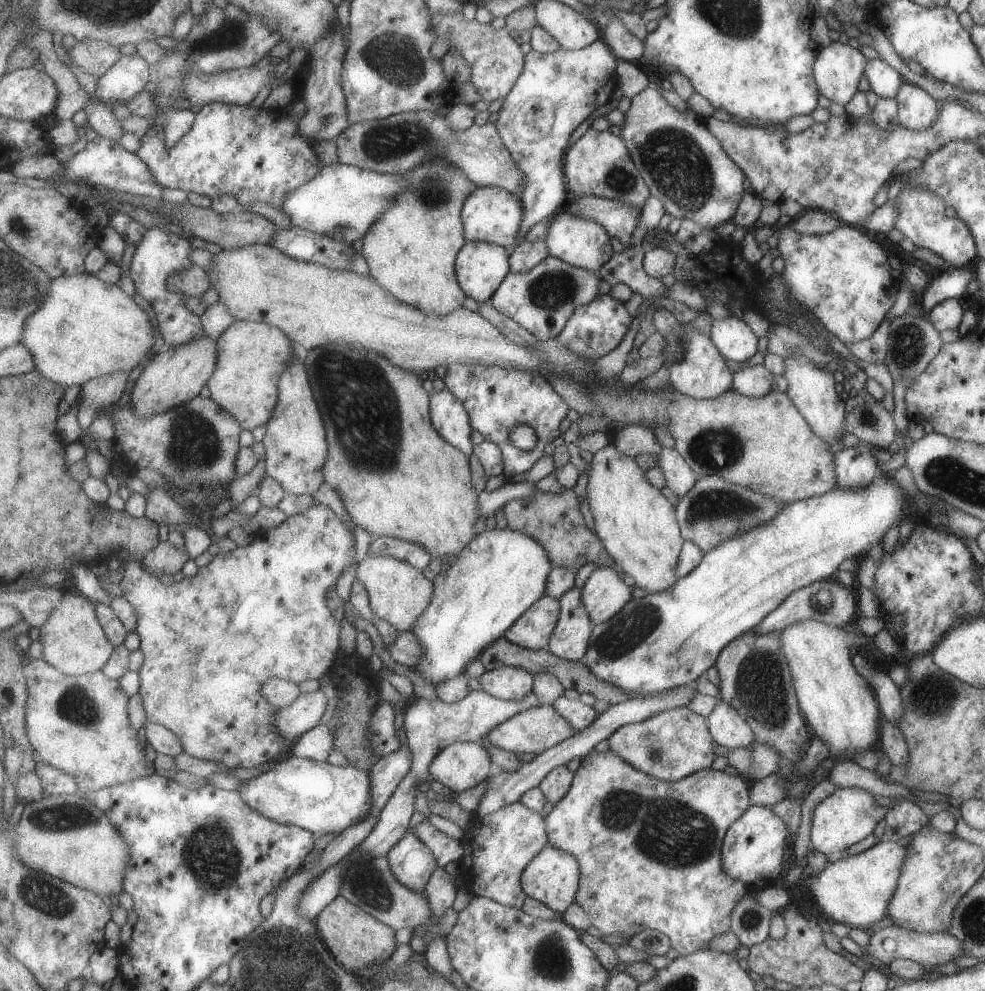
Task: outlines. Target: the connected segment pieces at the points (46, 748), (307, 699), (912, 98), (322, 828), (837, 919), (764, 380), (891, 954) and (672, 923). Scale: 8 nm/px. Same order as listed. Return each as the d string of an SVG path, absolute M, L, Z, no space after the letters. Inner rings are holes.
M25 653L25 657L24 668L30 691L28 728L39 758L74 776L80 782L84 794L153 775L148 775L146 746L142 748L139 730L130 722L130 696L121 680L108 676L103 670L80 676L69 675L46 659L36 660L29 653Z
M324 690L303 693L295 704L280 709L280 713L274 718L274 724L282 736L295 741L320 726L328 708L330 708L330 698Z
M904 81L895 101L898 103L899 124L908 130L930 128L940 112L941 103L927 91Z
M292 755L288 759L278 763L268 772L259 777L242 781L239 791L244 796L244 800L262 816L268 816L270 820L280 822L280 824L290 824L290 826L301 826L306 830L314 832L317 838L322 838L326 834L338 834L344 832L350 826L356 826L358 822L366 820L372 812L373 804L373 776L371 772L366 772L361 768L356 768L354 764L350 766L336 766L331 762L323 762L308 757Z
M882 841L878 844L846 858L832 857L825 868L808 877L808 892L824 915L832 918L832 923L866 929L874 926L880 918L886 916L890 898L898 885L898 876L902 872L902 860L906 860L905 846L896 842Z
M762 363L732 373L732 389L747 397L760 398L773 389L774 375Z
M891 925L888 928L876 930L870 935L870 942L868 942L866 948L862 948L863 952L888 966L890 966L892 960L902 958L919 962L926 970L932 970L938 964L955 962L957 957L964 956L960 940L950 933L920 934L920 932L912 932L911 930L904 930L904 928Z
M594 750L594 752L586 755L579 764L572 790L547 816L547 822L551 844L556 848L574 853L580 861L581 880L577 903L586 910L586 914L590 914L592 926L598 928L603 936L620 934L620 936L631 938L646 929L661 932L670 938L671 947L678 952L680 957L690 955L700 949L707 949L712 938L730 931L730 914L732 914L734 906L744 898L744 894L747 894L748 888L743 882L730 878L724 872L724 868L722 868L722 845L730 824L734 820L738 820L738 816L742 816L742 812L746 812L748 807L752 805L748 798L749 788L750 784L742 775L731 775L713 768L698 770L698 772L694 772L682 780L676 780L676 782L664 782L664 780L658 780L658 778L644 774L641 769L634 768L629 761L618 756L612 750L603 752Z

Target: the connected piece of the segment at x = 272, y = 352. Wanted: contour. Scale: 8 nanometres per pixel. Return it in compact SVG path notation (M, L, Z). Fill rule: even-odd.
M237 319L219 337L218 354L218 370L209 382L212 398L238 418L246 430L269 425L281 402L282 374L294 358L290 336L268 323Z

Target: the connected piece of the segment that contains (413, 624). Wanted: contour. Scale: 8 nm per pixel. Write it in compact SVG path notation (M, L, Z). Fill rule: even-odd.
M372 556L362 562L358 579L366 583L370 592L372 610L382 620L388 620L400 632L414 632L418 628L418 620L428 612L437 595L435 582L426 578L423 570L418 570L405 560L390 556Z

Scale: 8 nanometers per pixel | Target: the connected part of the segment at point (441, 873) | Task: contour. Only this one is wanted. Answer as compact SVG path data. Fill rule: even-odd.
M444 867L438 868L428 884L428 897L435 910L436 916L444 916L452 909L458 898L458 884L456 876Z

